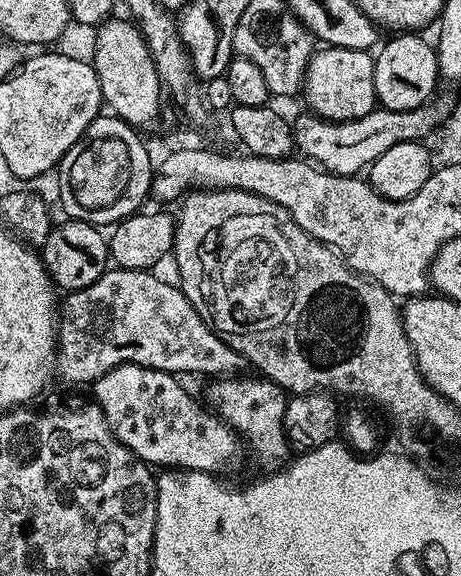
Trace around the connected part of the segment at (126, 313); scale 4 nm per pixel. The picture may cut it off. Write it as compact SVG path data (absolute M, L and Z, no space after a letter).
M108 268L89 287L68 292L61 301L55 363L57 373L75 385L94 383L118 365L144 365L172 375L208 373L211 379L233 377L240 372L241 358L201 319L178 284L162 281L146 269Z

